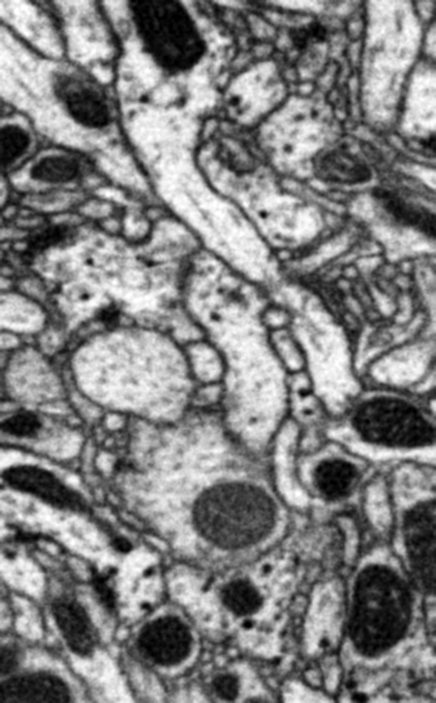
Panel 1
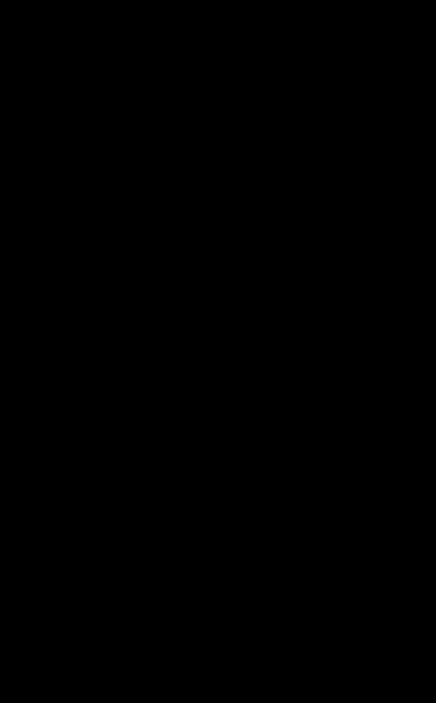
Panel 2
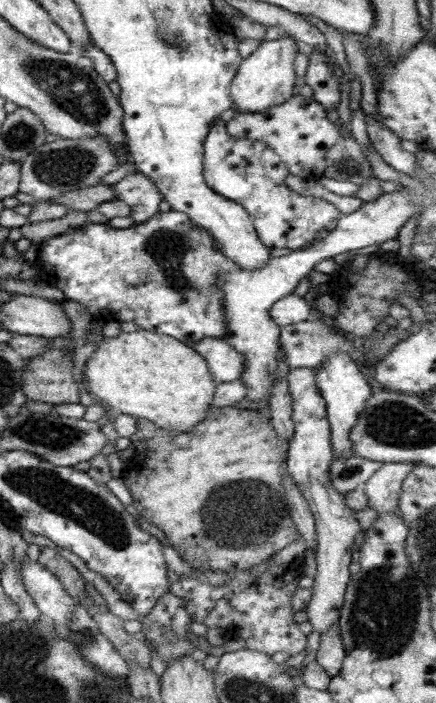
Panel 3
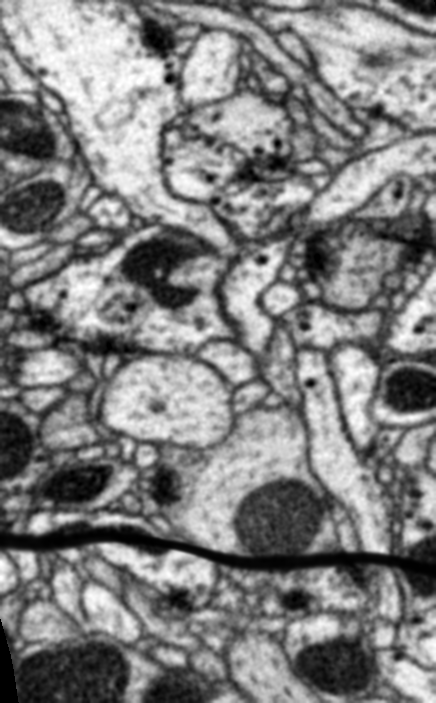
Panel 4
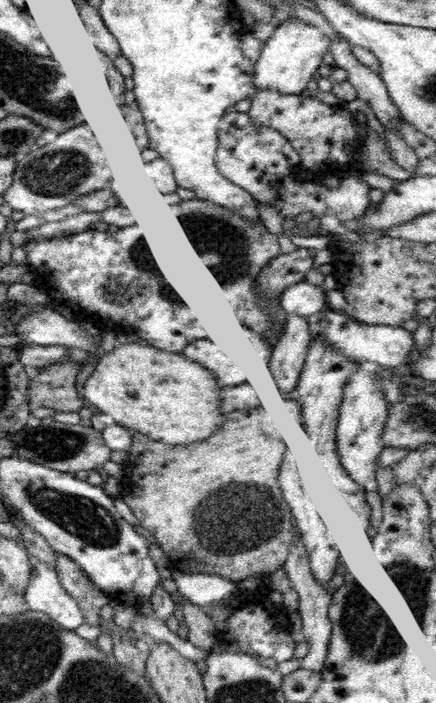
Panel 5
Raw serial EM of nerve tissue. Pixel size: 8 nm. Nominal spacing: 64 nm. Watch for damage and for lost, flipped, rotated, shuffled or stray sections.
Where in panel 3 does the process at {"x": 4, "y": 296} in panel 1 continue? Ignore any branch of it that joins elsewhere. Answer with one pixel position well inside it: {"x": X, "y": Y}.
{"x": 30, "y": 316}

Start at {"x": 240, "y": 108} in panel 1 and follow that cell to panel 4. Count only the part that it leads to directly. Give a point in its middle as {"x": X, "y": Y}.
{"x": 212, "y": 68}

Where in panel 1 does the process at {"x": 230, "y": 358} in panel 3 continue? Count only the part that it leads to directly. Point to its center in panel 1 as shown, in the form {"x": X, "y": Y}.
{"x": 206, "y": 365}

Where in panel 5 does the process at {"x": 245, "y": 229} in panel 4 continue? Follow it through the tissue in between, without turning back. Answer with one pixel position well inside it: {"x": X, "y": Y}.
{"x": 258, "y": 159}

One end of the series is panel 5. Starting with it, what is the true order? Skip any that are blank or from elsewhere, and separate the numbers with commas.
5, 4, 3, 1

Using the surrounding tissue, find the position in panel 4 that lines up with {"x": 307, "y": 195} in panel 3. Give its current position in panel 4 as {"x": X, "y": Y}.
{"x": 272, "y": 183}

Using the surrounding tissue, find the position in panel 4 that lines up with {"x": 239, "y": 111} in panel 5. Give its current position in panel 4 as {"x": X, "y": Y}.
{"x": 178, "y": 125}

